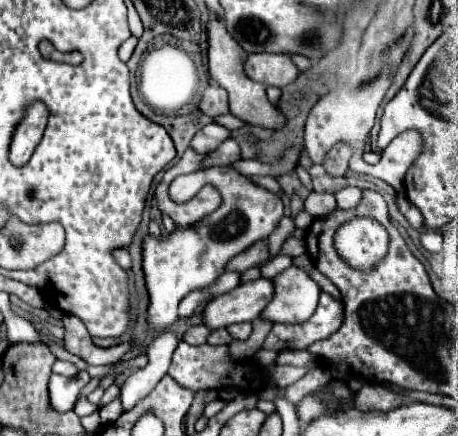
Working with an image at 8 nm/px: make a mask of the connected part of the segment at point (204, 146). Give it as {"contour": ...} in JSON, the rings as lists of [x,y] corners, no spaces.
{"contour":[[[210,123],[210,125],[204,125],[194,135],[194,139],[190,143],[190,149],[194,149],[200,155],[206,155],[206,153],[214,151],[226,137],[230,137],[230,131],[226,127],[216,125],[216,123]]]}

